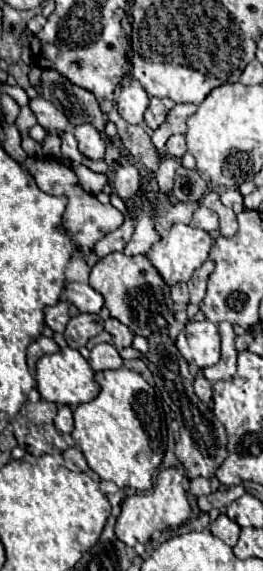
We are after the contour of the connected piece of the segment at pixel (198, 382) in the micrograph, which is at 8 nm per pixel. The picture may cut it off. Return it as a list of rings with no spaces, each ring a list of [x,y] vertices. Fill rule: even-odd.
[[[201,372],[193,380],[193,388],[195,388],[195,394],[199,396],[199,400],[203,400],[203,402],[211,400],[211,384],[209,384],[209,380]]]

